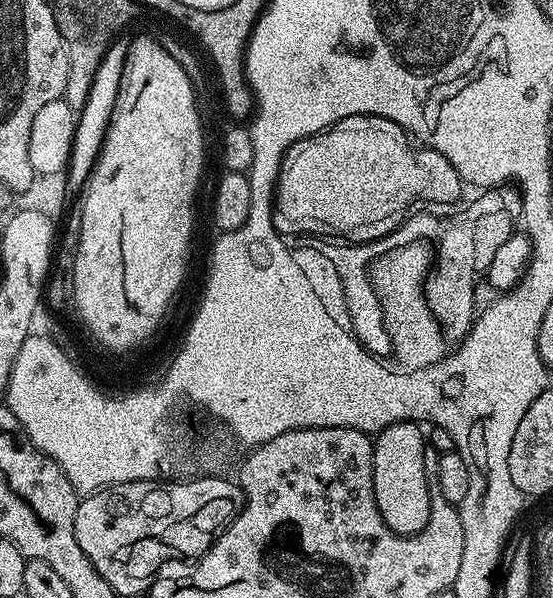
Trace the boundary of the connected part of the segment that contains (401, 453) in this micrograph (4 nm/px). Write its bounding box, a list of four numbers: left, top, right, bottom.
[372,423,430,535]

